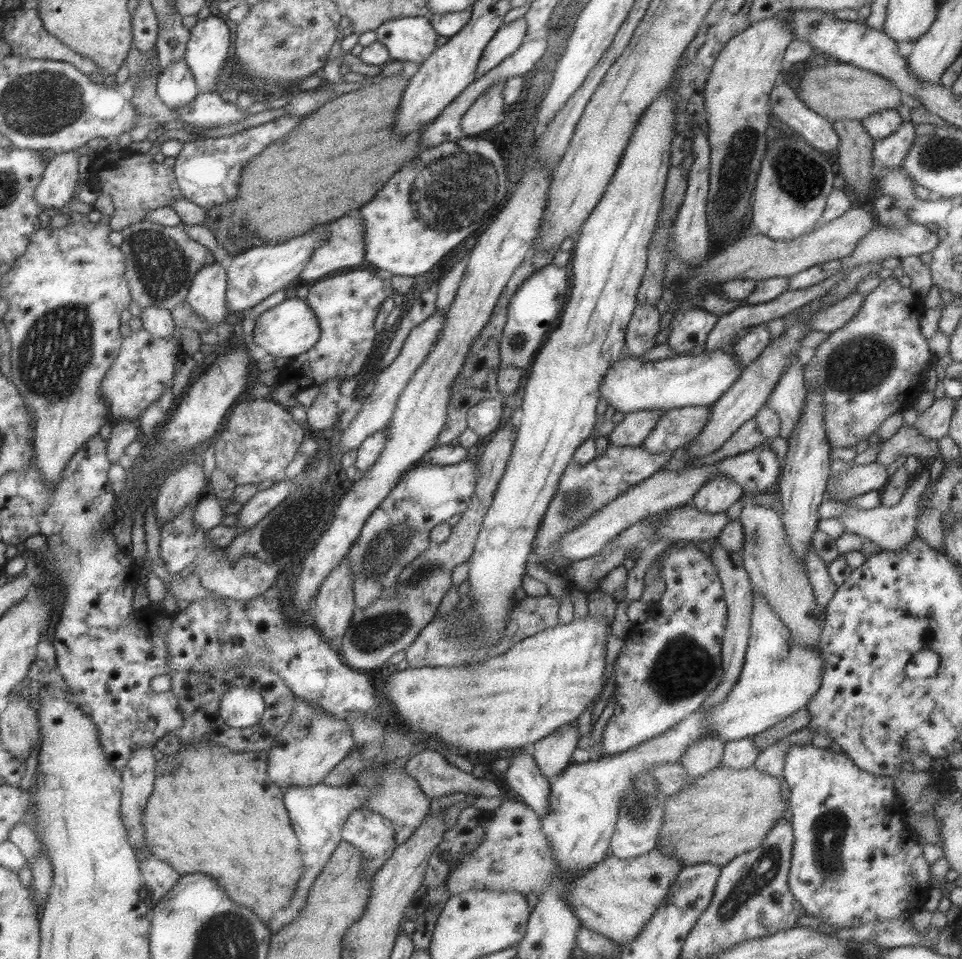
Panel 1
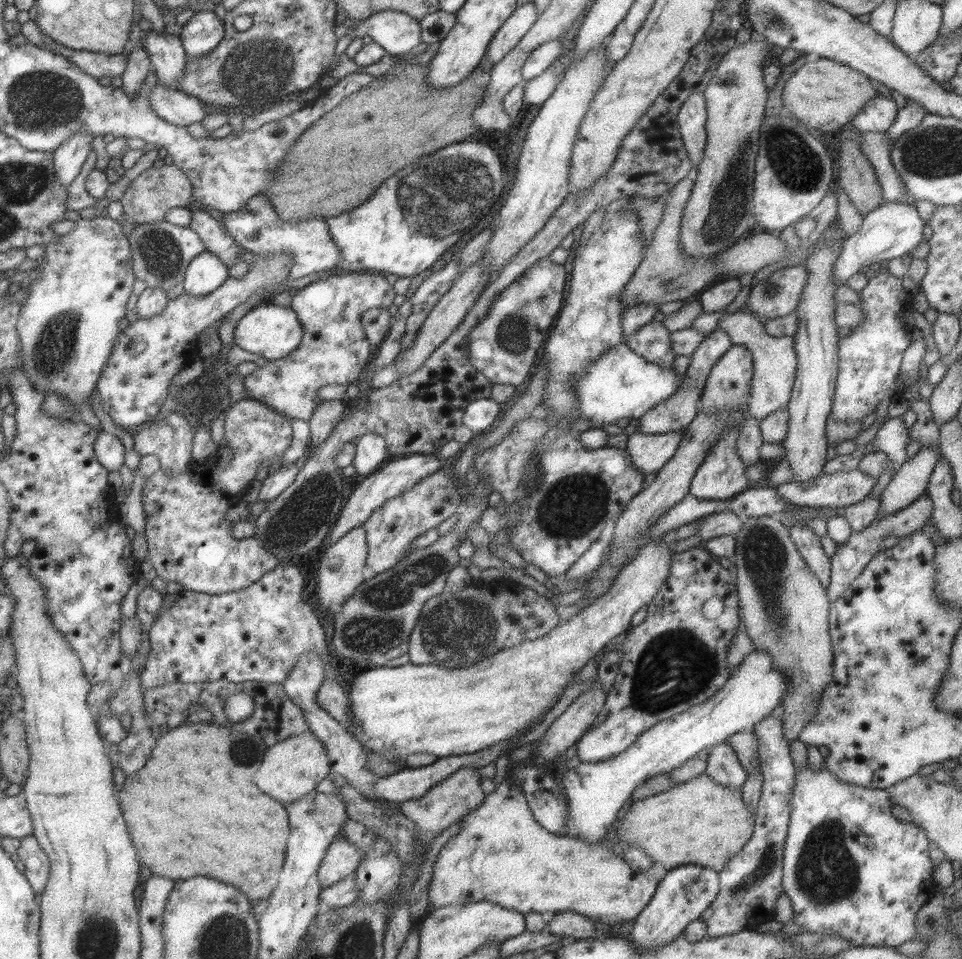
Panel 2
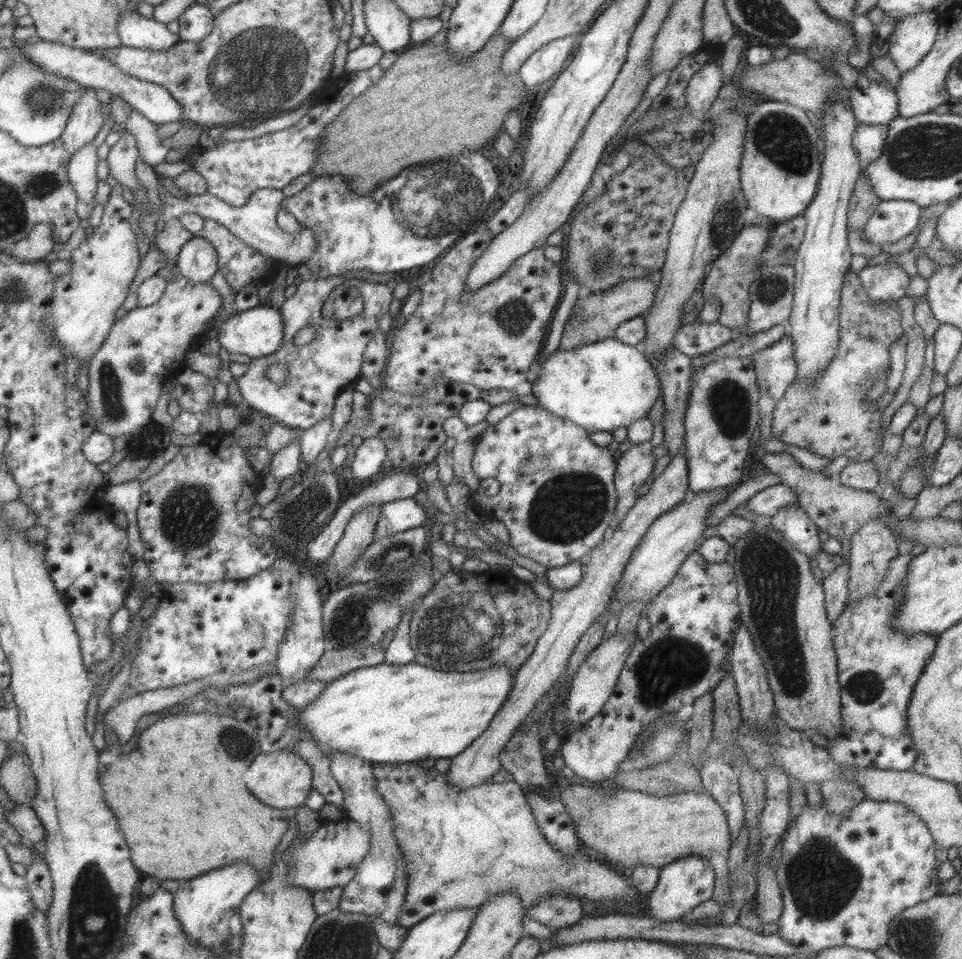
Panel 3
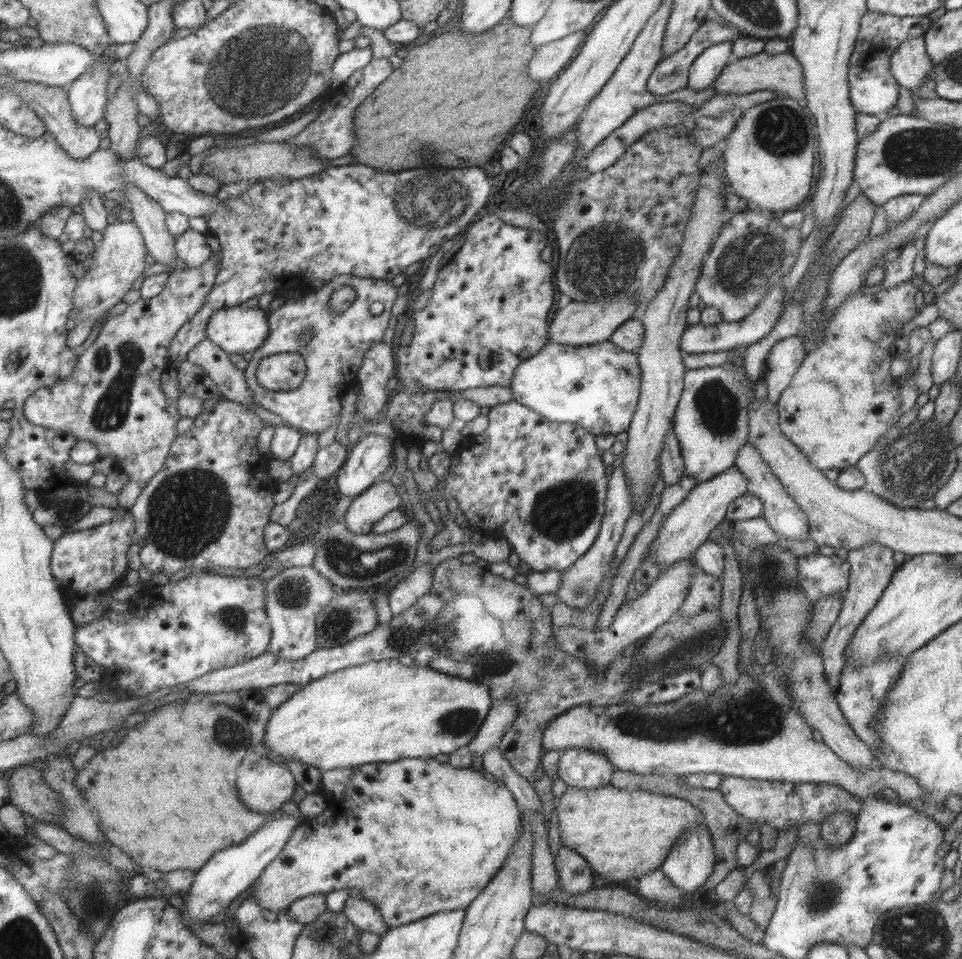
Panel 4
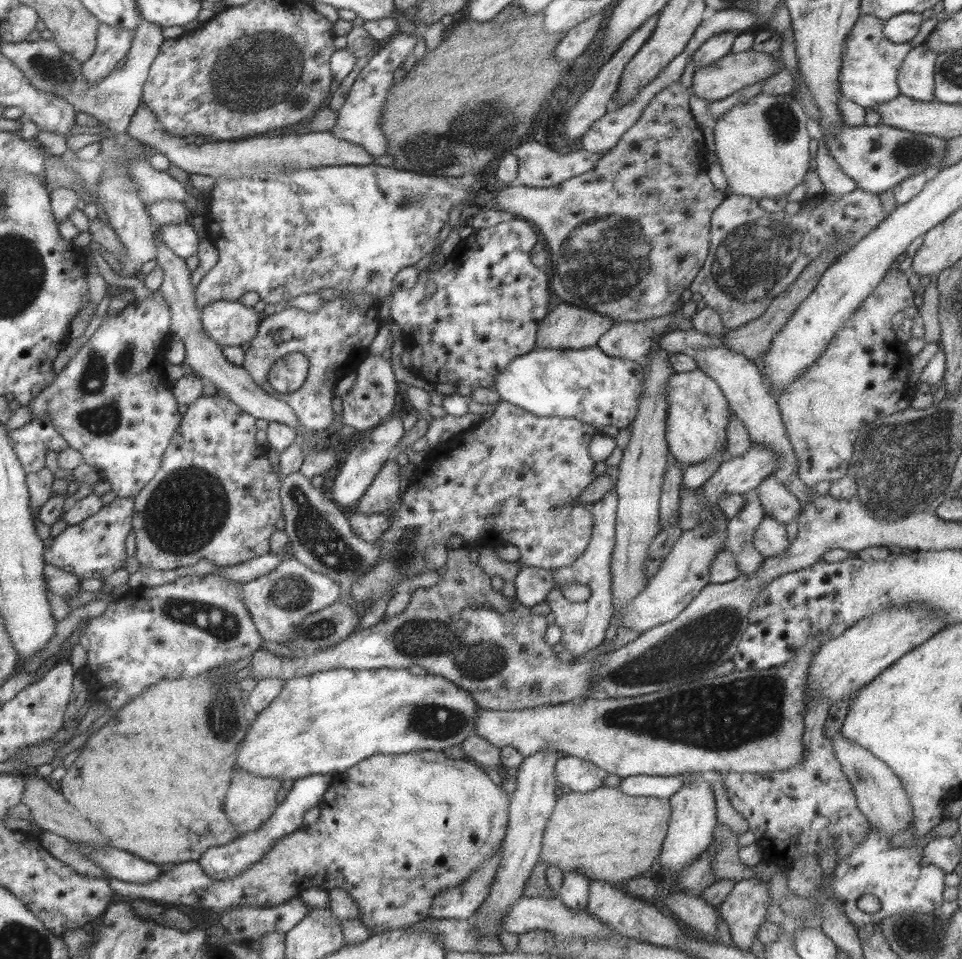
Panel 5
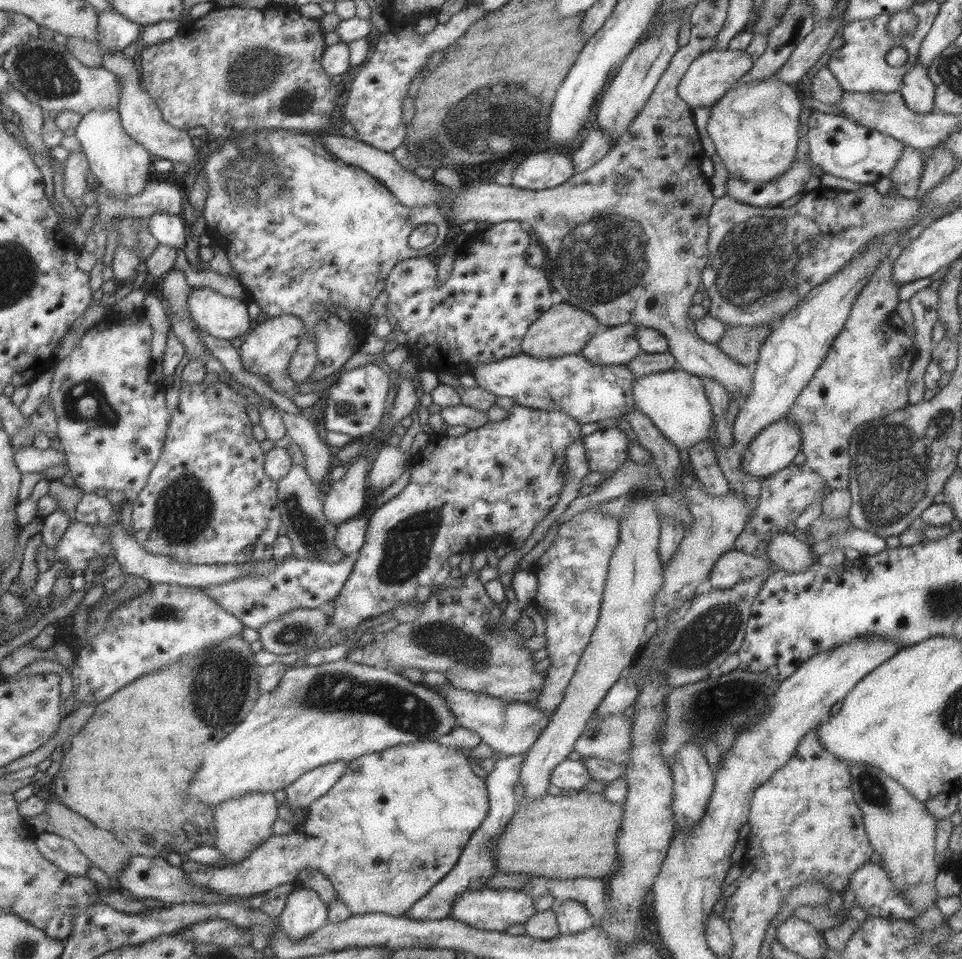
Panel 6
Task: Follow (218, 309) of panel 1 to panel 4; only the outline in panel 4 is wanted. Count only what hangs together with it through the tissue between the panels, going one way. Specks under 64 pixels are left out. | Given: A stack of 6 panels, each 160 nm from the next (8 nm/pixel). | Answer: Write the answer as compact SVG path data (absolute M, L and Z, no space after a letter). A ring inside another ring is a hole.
M189 228L174 238L174 247L176 258L189 268L199 266L211 254L210 246L205 243L205 236Z

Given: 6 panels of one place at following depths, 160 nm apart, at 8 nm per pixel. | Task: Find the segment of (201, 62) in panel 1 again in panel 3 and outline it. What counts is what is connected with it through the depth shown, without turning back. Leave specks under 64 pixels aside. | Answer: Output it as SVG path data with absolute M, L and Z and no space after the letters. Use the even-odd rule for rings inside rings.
M193 2L177 21L179 40L197 42L213 28L214 13L207 6Z

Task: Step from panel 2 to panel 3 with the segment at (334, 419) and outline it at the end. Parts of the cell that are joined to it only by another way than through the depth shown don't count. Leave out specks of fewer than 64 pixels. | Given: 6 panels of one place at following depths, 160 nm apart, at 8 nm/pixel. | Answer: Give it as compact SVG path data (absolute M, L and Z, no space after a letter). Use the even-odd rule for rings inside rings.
M326 417L323 421L317 421L315 425L299 431L298 434L301 460L310 467L315 462L317 454L334 434L331 418Z

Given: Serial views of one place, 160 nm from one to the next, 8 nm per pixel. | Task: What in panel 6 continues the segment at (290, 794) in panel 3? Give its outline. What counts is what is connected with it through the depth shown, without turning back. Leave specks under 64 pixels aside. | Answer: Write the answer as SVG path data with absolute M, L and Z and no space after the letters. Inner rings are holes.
M248 792L215 806L212 828L215 829L213 849L219 851L223 867L241 863L247 856L272 836L271 824L277 818L277 801L271 792Z

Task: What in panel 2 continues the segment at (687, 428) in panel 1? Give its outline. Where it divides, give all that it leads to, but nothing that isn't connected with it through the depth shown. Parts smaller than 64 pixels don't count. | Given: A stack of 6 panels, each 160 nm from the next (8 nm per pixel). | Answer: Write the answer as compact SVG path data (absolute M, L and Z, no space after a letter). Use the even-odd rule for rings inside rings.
M685 429L667 434L631 434L625 451L630 465L642 474L656 473L675 452Z

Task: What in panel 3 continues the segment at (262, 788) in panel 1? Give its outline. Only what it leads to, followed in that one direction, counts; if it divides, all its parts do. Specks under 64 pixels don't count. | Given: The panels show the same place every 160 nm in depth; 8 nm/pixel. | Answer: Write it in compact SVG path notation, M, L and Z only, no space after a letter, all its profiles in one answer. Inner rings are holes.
M177 713L159 717L149 728L139 732L137 748L133 748L127 756L123 752L121 758L105 764L105 772L98 774L98 783L104 801L118 821L119 833L131 851L131 863L135 869L160 881L182 882L207 873L215 866L241 860L251 864L261 880L295 809L271 808L259 802L243 786L241 772L245 772L253 758L260 753L259 738L258 728L228 716Z

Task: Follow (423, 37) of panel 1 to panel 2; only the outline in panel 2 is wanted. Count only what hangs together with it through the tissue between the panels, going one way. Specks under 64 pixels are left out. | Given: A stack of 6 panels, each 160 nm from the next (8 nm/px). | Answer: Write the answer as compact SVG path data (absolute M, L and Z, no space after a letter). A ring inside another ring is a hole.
M379 10L357 25L354 37L370 36L375 44L396 58L420 42L418 20L403 12Z

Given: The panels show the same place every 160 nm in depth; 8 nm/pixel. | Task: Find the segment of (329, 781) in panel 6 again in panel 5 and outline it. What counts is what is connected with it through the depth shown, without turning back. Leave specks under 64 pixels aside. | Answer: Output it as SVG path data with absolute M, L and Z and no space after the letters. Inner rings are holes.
M314 774L294 779L291 788L286 792L284 800L275 807L273 814L260 825L259 829L239 836L228 844L207 848L201 854L201 858L196 861L200 869L207 874L207 877L215 880L231 878L241 874L243 870L247 870L247 866L251 866L267 850L271 850L275 840L287 837L287 834L298 832L299 826L303 824L303 813L310 806L318 806L318 802L323 798L323 793L330 785L332 777L333 775L330 774Z

